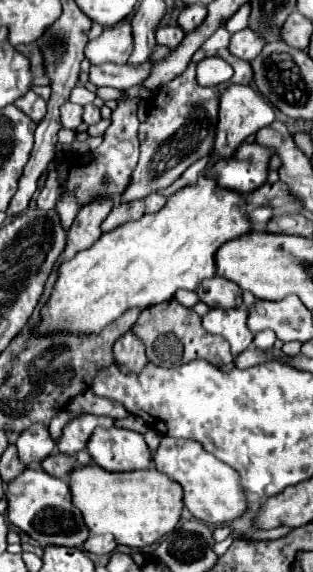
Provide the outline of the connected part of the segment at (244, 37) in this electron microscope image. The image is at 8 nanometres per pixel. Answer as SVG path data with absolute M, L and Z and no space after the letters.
M249 28L237 32L231 36L231 42L229 42L229 50L233 56L241 58L241 60L255 60L259 56L259 50L263 48L263 38L259 38L255 32L251 32Z

